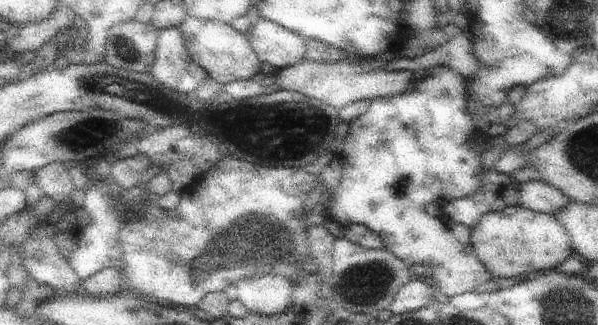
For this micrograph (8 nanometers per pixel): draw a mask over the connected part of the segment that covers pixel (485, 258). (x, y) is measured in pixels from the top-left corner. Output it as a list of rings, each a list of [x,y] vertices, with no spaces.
[[[518,205],[485,214],[471,230],[470,250],[492,276],[510,278],[554,269],[570,258],[575,248],[569,232],[554,215]]]

